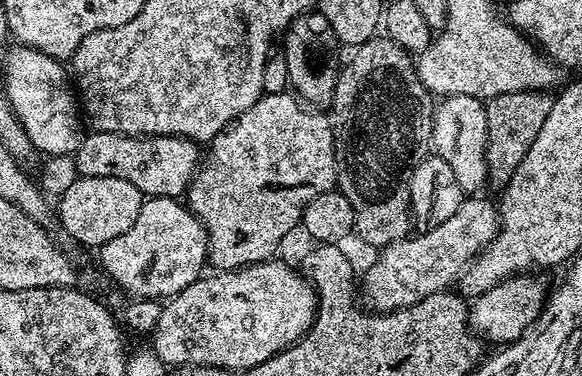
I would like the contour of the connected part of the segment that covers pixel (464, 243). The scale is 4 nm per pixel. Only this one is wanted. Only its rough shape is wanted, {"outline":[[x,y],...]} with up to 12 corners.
{"outline":[[469,196],[433,229],[383,246],[367,308],[443,293],[496,238],[498,209]]}

